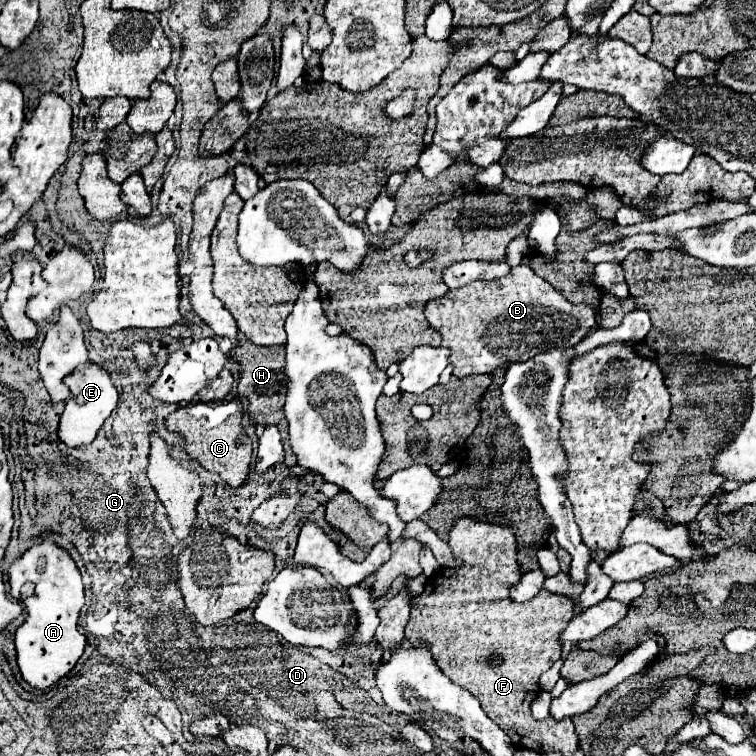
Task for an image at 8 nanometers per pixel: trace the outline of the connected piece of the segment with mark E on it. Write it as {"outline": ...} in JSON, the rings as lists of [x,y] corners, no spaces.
{"outline":[[[89,362],[83,370],[73,370],[73,374],[67,374],[65,384],[71,390],[71,398],[65,406],[65,412],[61,414],[59,438],[67,446],[91,444],[97,436],[97,430],[103,426],[103,422],[111,416],[111,412],[117,406],[117,390],[111,382],[111,374],[103,366]]]}

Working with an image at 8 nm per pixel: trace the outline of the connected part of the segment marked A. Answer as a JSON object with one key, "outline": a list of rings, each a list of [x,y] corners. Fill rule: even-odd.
{"outline":[[[37,538],[17,560],[11,562],[9,566],[9,584],[11,584],[11,594],[21,600],[21,586],[23,584],[35,584],[35,594],[23,598],[23,606],[27,610],[27,616],[23,620],[23,624],[17,628],[15,632],[15,646],[17,646],[17,664],[21,670],[21,676],[27,684],[35,686],[35,688],[49,688],[53,686],[59,678],[63,678],[81,658],[87,638],[77,630],[77,618],[79,618],[79,610],[85,604],[85,596],[83,596],[83,580],[81,580],[81,572],[75,564],[75,560],[71,558],[71,554],[61,548],[59,544],[55,544],[51,538]]]}

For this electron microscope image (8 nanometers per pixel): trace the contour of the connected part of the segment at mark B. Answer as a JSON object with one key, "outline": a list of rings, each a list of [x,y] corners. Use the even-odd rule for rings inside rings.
{"outline":[[[527,264],[511,268],[507,278],[513,278],[507,282],[507,286],[505,278],[497,282],[475,282],[457,290],[449,290],[443,298],[435,298],[425,304],[425,316],[429,324],[441,332],[443,346],[451,350],[449,362],[453,364],[453,374],[457,378],[469,374],[491,374],[495,368],[507,370],[513,362],[525,362],[543,350],[551,350],[557,346],[575,346],[597,324],[591,306],[567,302],[563,294],[559,294],[547,280],[537,276]]]}

